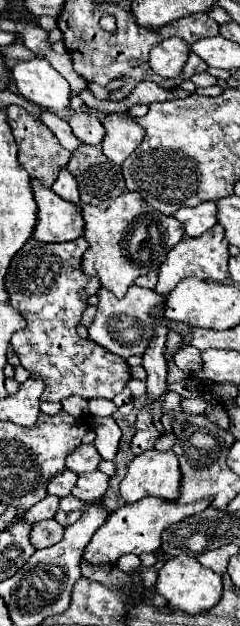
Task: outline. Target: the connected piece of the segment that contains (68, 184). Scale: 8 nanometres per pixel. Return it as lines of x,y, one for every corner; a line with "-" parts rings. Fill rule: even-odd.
63,165
63,167
59,169
59,175
57,175
57,179
55,179
55,183
53,183
51,189
53,189
57,195
61,195
63,199
67,199
67,201
79,205
77,181
75,181
73,173
67,169
67,165

